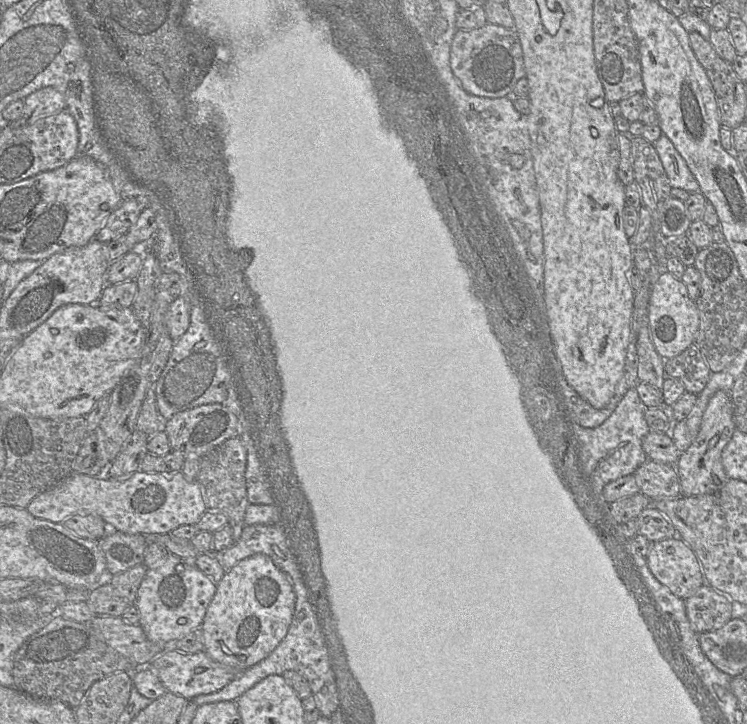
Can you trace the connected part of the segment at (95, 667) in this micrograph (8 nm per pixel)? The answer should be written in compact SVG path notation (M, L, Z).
M58 610L49 622L32 634L17 650L13 659L14 687L23 693L43 700L61 701L71 708L79 706L96 681L116 673L127 672L137 665L101 640L89 623L79 623L63 616Z

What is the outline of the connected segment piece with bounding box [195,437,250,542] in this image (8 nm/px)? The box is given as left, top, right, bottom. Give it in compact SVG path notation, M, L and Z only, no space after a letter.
M239 437L230 438L205 454L200 461L195 481L199 484L206 507L219 511L228 517L228 525L233 528L234 542L237 541L244 523L245 512L250 504L246 486L247 450Z

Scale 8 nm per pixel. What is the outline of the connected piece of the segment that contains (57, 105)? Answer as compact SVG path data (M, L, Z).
M51 87L42 88L23 100L23 113L18 120L3 124L1 128L21 128L60 112L66 112L64 95Z

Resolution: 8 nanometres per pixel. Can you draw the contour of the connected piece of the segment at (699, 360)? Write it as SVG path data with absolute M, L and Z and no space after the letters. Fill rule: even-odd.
M695 343L681 354L665 359L664 368L667 375L680 380L686 391L696 395L704 390L712 373Z

